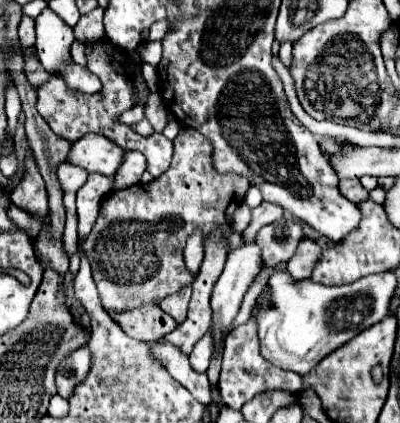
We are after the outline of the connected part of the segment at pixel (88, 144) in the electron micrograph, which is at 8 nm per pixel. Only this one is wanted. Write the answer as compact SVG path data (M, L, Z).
M89 133L71 145L67 163L87 169L89 173L115 175L123 161L123 149L103 135Z

